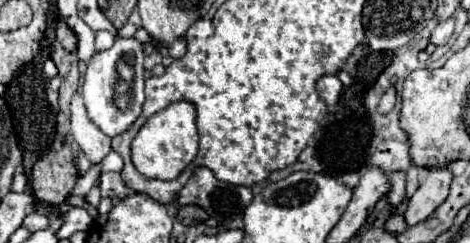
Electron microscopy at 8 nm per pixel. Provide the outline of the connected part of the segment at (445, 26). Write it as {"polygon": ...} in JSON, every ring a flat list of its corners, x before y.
{"polygon":[[448,18,448,20,440,22,440,24,434,28,434,32,432,32,432,36,430,36,430,42,436,44,436,46,446,44,452,34,454,34,454,20]]}

